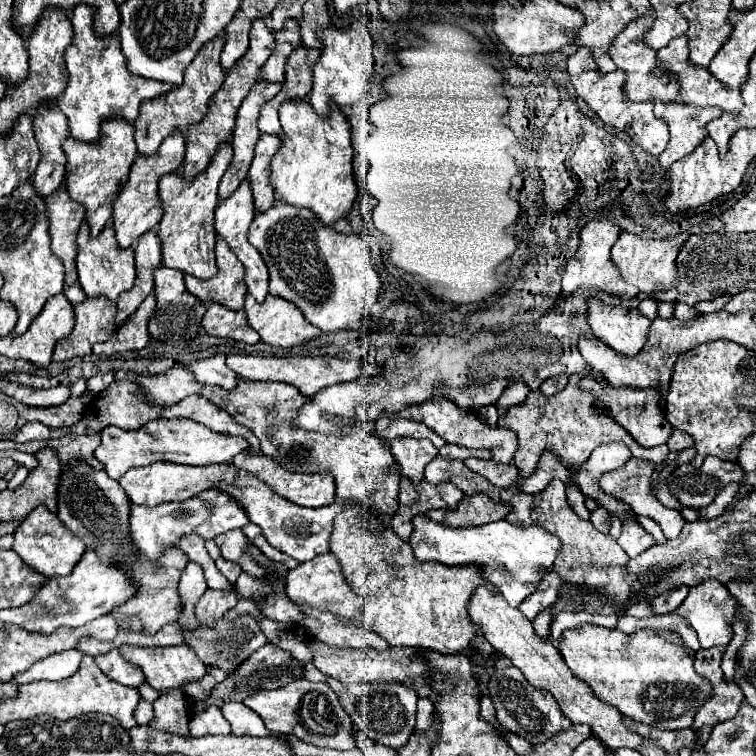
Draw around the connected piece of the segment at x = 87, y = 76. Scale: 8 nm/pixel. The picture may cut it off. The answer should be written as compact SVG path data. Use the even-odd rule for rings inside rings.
M76 5L72 11L72 27L74 27L74 39L68 45L68 49L64 51L64 61L66 61L66 69L68 69L68 87L62 95L62 99L58 101L60 111L66 115L68 119L68 127L70 127L70 137L84 141L84 143L98 143L102 137L102 123L110 121L114 117L126 119L128 123L134 123L138 117L138 107L142 101L146 99L156 99L160 95L166 95L168 91L172 91L170 83L160 83L160 81L152 81L152 79L140 79L136 75L132 75L126 69L126 59L122 55L120 49L120 39L118 35L112 37L96 37L92 31L92 15L94 15L94 7L90 5Z

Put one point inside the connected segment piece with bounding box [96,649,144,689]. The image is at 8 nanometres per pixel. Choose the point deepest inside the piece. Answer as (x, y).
(113, 665)

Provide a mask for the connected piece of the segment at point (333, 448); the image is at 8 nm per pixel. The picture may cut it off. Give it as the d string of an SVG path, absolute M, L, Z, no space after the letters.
M172 369L162 375L136 375L128 371L118 371L114 381L128 379L132 383L140 383L144 391L144 401L154 407L176 405L188 395L202 395L216 403L216 407L228 411L240 425L248 427L260 441L260 453L266 457L278 457L276 461L288 469L298 473L330 473L336 481L336 497L342 501L358 501L374 515L390 519L398 511L398 485L402 479L400 469L396 469L396 461L390 449L374 437L364 425L352 427L344 437L322 435L314 431L302 431L292 427L298 409L310 401L296 387L286 383L264 383L264 381L240 381L234 391L224 391L220 387L196 383L196 377L184 369Z

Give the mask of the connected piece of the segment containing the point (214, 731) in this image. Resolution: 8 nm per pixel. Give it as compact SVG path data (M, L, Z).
M213 705L206 707L200 715L190 719L190 735L204 737L204 735L230 735L230 723L222 717L220 709Z

